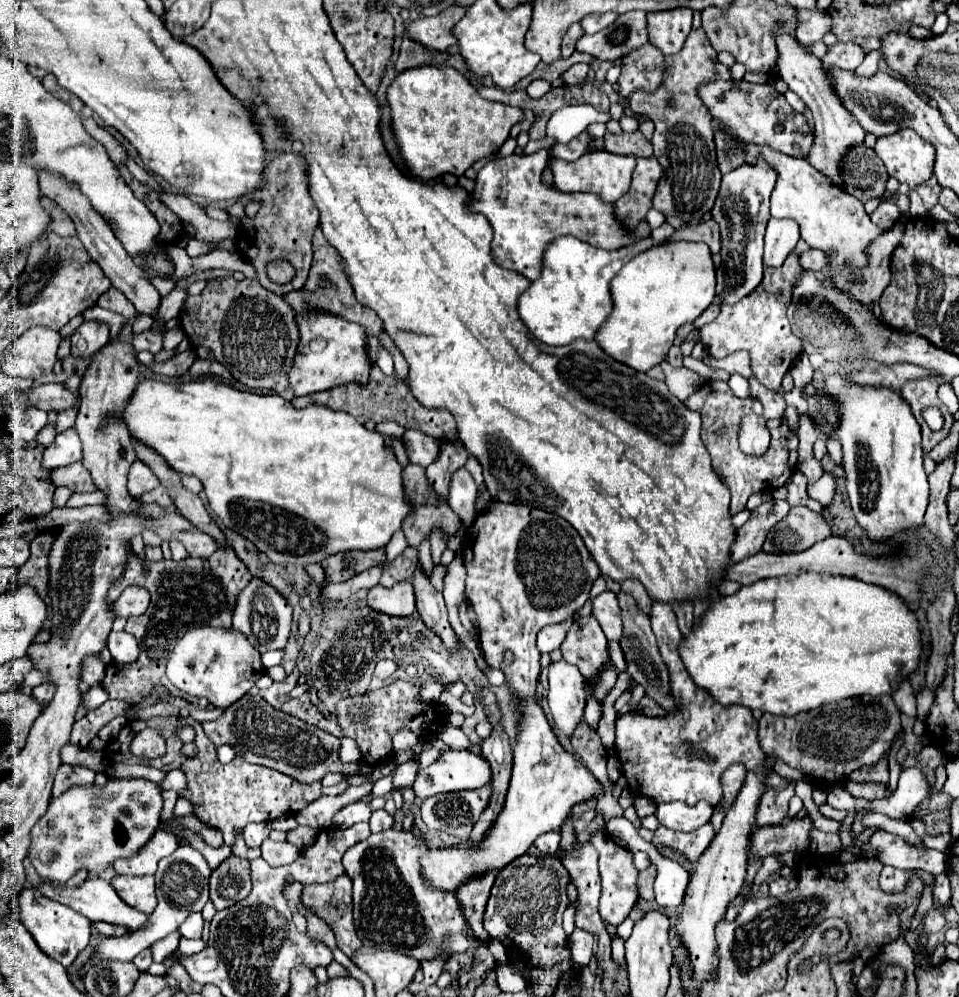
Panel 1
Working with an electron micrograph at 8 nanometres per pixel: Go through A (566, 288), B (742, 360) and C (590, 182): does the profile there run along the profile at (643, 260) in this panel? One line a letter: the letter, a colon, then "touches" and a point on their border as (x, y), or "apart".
A: touches (610, 288)
B: apart
C: apart

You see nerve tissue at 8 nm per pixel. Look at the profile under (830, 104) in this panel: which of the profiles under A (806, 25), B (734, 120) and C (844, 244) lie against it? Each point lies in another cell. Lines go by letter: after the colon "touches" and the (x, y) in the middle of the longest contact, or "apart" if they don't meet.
A: touches (800, 42)
B: touches (813, 138)
C: touches (823, 174)

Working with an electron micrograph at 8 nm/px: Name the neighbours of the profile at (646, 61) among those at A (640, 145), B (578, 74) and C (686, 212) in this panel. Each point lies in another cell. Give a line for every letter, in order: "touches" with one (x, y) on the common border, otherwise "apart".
A: apart
B: apart
C: touches (650, 88)

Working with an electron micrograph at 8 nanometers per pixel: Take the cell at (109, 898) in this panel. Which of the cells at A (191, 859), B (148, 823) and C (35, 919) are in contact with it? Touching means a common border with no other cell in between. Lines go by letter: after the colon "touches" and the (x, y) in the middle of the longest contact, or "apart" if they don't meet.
A: touches (139, 927)
B: touches (53, 883)
C: touches (64, 904)

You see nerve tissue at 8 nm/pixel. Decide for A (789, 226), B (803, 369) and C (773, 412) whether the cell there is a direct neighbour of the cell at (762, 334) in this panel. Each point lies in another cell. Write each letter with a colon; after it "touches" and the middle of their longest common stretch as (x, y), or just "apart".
A: touches (779, 265)
B: touches (793, 363)
C: touches (763, 385)

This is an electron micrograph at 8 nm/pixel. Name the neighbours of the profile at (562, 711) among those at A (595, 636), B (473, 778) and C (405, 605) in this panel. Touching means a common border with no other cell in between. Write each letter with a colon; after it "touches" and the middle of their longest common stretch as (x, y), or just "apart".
A: touches (575, 666)
B: apart
C: apart

